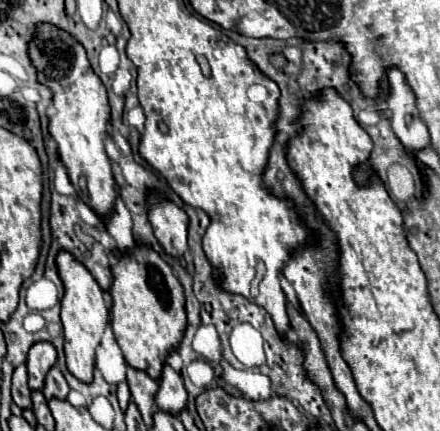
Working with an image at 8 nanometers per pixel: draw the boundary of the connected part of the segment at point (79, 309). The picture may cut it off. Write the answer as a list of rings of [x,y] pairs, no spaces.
[[[67,250],[57,254],[57,272],[65,286],[65,294],[61,300],[61,322],[63,322],[63,336],[65,336],[65,358],[67,368],[73,376],[83,382],[91,382],[93,366],[95,366],[95,348],[101,342],[103,330],[109,322],[107,306],[103,300],[103,290],[93,278],[93,274]]]

